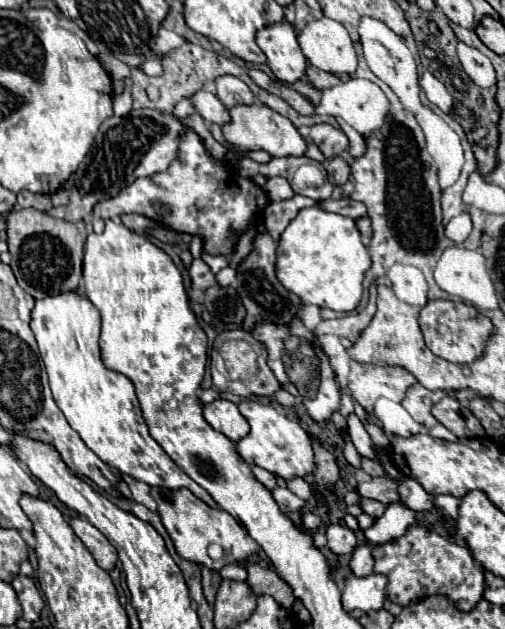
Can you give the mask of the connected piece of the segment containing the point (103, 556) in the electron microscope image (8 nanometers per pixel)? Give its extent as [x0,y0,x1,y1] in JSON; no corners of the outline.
[71,517,117,571]

